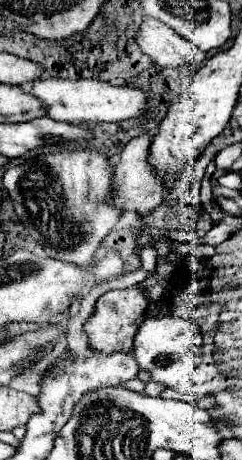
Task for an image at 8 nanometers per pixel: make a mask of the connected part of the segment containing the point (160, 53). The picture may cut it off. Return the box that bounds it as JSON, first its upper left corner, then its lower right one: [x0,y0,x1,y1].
[136,17,206,67]

